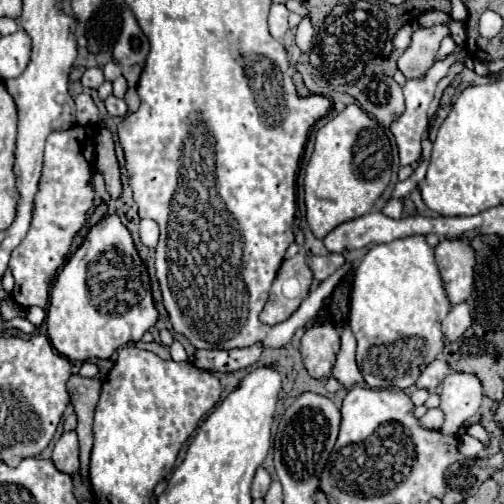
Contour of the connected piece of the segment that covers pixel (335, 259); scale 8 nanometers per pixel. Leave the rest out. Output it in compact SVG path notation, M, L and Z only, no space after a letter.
M328 254L328 256L312 256L308 260L310 264L310 270L314 272L314 278L316 280L326 280L332 272L336 272L342 264L344 264L344 256L342 254Z

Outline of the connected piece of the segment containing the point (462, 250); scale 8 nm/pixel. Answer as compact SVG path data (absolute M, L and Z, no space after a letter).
M442 240L436 246L436 266L440 270L450 304L464 302L474 286L474 252L464 240Z

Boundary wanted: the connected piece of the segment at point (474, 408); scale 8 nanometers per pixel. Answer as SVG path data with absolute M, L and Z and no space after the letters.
M458 372L448 374L442 380L440 390L440 410L444 412L444 424L440 432L458 436L458 430L466 424L466 420L478 412L482 398L484 388L476 376Z

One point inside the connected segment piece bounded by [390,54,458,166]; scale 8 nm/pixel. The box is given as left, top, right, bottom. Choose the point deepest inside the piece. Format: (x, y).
(408, 129)

